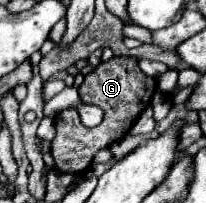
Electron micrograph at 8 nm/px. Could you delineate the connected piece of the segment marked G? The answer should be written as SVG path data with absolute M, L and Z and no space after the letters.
M119 56L111 58L109 62L101 62L95 72L85 76L83 84L79 86L79 96L85 104L95 104L105 112L105 118L99 126L95 128L85 128L79 120L79 112L75 108L67 108L57 114L55 126L57 126L57 136L51 144L51 154L55 158L55 168L63 174L83 174L91 162L93 156L101 150L111 146L113 142L121 140L137 116L151 104L151 98L157 90L157 80L145 76L139 70L139 64L133 56Z

